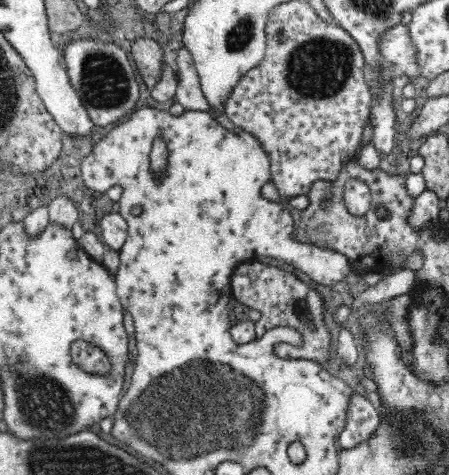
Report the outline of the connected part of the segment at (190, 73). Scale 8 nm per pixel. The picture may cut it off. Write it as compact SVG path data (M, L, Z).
M184 46L178 50L176 62L178 64L176 102L179 102L184 110L207 111L213 119L215 118L217 123L231 130L231 132L235 132L236 126L234 122L231 122L225 113L212 108L209 101L207 101L207 97L205 97L200 87L200 78L193 57Z

